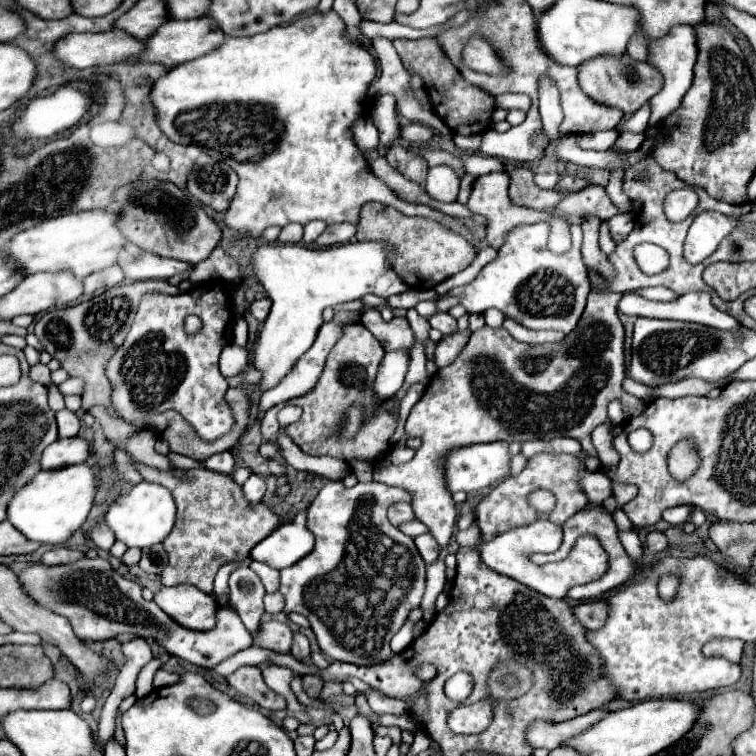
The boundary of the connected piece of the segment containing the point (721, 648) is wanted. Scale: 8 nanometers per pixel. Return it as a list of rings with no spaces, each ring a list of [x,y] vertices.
[[[726,638],[726,640],[710,640],[710,642],[706,642],[702,652],[704,652],[704,656],[724,656],[730,662],[740,662],[742,648],[744,648],[742,640]]]

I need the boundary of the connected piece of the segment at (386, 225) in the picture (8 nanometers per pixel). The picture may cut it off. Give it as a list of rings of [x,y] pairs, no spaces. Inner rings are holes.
[[[384,204],[362,206],[356,238],[360,242],[382,242],[386,246],[386,254],[394,272],[410,288],[434,288],[442,280],[467,268],[477,254],[463,237],[450,232],[437,222],[429,218],[408,218],[396,208],[388,208]]]

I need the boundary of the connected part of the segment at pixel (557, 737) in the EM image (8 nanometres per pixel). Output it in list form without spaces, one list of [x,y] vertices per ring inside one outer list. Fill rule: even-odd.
[[[592,710],[588,714],[576,716],[574,720],[566,720],[562,724],[550,724],[550,722],[544,722],[544,720],[534,720],[530,724],[530,728],[526,728],[526,742],[532,748],[554,750],[562,742],[566,742],[568,738],[576,736],[578,732],[584,732],[586,728],[590,728],[592,724],[602,720],[604,714],[606,714],[604,710]]]

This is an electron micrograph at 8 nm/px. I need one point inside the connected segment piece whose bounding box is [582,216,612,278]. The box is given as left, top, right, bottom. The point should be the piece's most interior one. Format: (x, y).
(594, 258)

